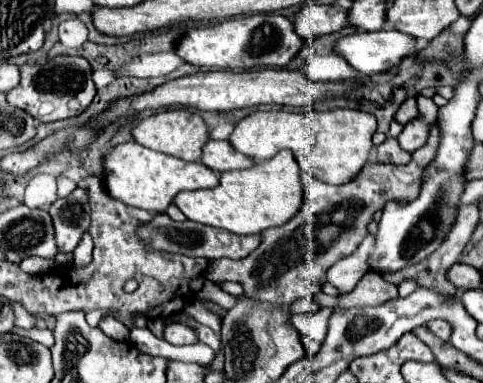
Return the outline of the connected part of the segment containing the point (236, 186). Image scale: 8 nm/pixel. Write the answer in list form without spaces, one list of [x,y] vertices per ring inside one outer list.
[[[280,150],[274,158],[254,164],[252,168],[220,174],[220,182],[216,188],[180,192],[172,204],[176,204],[188,220],[212,228],[224,228],[232,234],[248,236],[288,222],[296,214],[296,210],[300,210],[300,202],[304,198],[302,194],[300,166],[296,166],[290,150]]]

